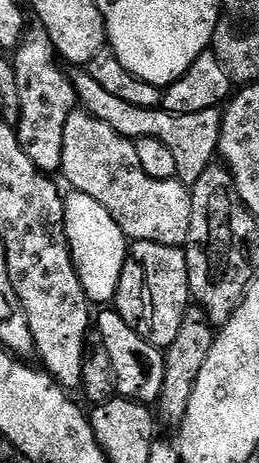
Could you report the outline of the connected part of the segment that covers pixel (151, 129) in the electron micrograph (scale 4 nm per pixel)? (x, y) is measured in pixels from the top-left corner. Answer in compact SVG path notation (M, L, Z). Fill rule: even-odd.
M75 70L70 73L71 85L75 87L75 95L78 103L82 105L88 114L95 116L101 122L113 126L117 134L127 137L129 140L137 141L141 138L157 138L169 146L174 160L177 162L177 179L185 185L192 185L205 174L207 168L212 167L219 150L219 139L221 138L221 126L223 125L223 113L219 108L201 110L197 114L181 114L172 116L169 112L156 110L154 108L138 108L129 106L129 102L121 102L113 94L109 94L86 70Z

